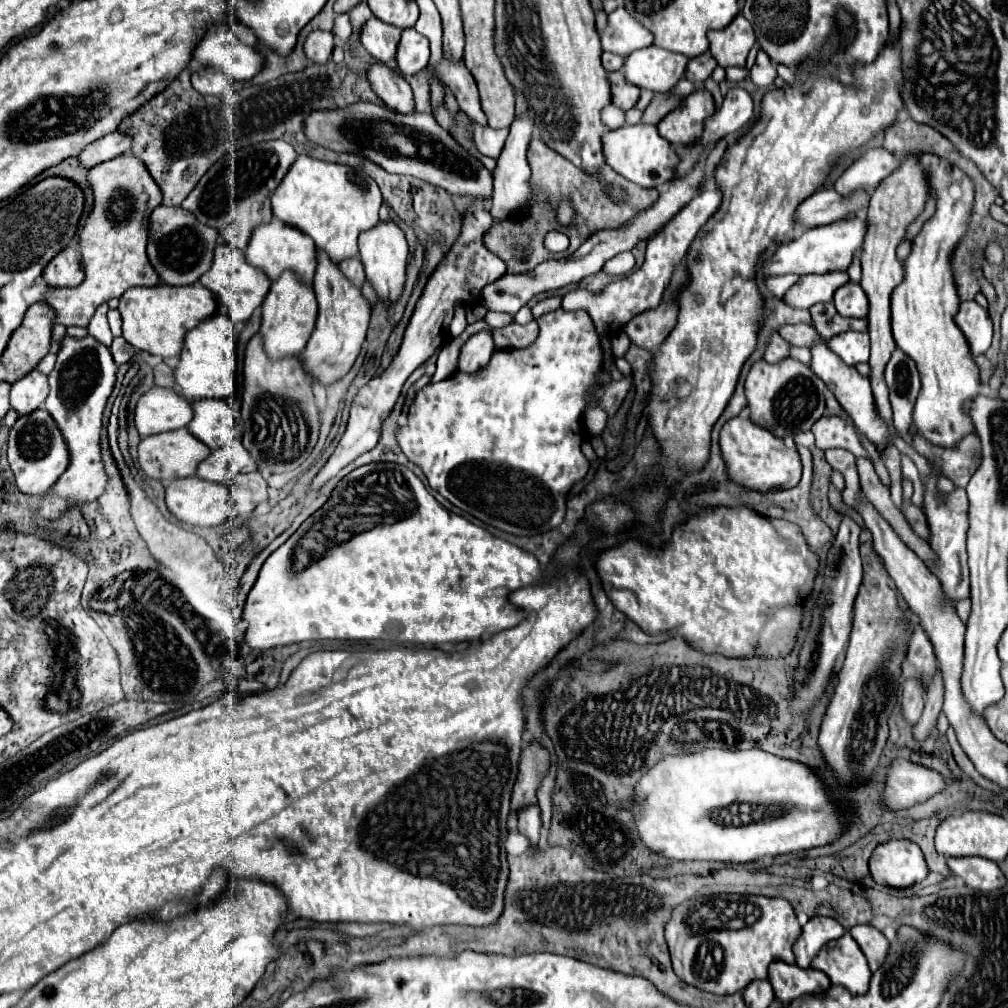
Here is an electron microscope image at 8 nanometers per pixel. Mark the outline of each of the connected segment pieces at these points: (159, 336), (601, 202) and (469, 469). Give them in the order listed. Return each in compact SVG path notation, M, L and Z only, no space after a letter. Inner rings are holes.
M198 281L186 287L172 287L166 283L156 287L132 287L120 297L118 311L122 315L122 337L138 351L148 351L150 355L166 359L178 357L184 335L214 315L216 297Z
M534 137L532 143L528 145L528 165L532 169L530 187L532 187L534 195L528 197L528 203L516 215L508 217L504 221L496 219L484 235L484 247L490 247L490 251L506 263L510 273L526 273L526 271L532 271L532 267L536 267L542 261L568 257L592 233L602 231L602 229L622 227L626 221L634 219L640 211L648 209L658 199L656 189L644 189L644 187L620 177L610 167L602 167L596 175L588 175L586 171L572 167L572 163L568 163L562 155L556 155L556 151L552 151L544 143L540 143L538 137ZM604 181L616 181L618 185L622 185L630 193L630 199L624 205L614 205L612 201L608 201L606 195L602 193ZM564 195L568 195L568 199L572 199L572 207L576 207L576 223L572 223L572 227L558 227L558 223L556 223L556 203L560 203L560 199L564 199ZM548 231L566 233L570 239L570 247L562 253L550 253L544 247L544 237Z
M556 309L552 313L546 313L538 319L540 325L540 335L538 339L526 347L526 349L502 349L502 351L494 351L492 359L488 363L488 367L480 369L478 373L454 373L452 377L440 381L440 383L428 383L424 389L420 389L416 393L414 403L410 405L408 411L408 425L400 427L398 431L398 443L404 451L404 455L416 463L422 473L426 475L430 487L434 491L438 491L442 497L446 497L452 505L456 505L458 509L470 513L472 517L480 519L486 525L492 525L500 531L512 533L512 535L540 535L546 533L550 529L556 529L562 521L564 521L564 513L566 513L566 495L570 491L570 487L580 481L586 473L588 473L588 459L582 455L580 445L582 445L582 437L584 437L584 427L582 427L582 413L586 407L586 391L592 387L594 377L600 371L602 365L602 347L600 347L600 337L596 333L596 327L592 323L592 319L588 319L588 315L584 311L564 311L564 309Z

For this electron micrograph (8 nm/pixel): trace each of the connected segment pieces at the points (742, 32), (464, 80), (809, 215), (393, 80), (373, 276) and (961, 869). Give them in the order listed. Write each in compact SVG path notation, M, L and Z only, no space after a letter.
M738 13L730 25L720 31L708 31L710 53L720 67L744 67L748 51L756 43L752 25Z
M440 59L438 63L438 71L442 81L452 89L452 93L458 99L460 111L464 111L474 123L480 123L482 127L486 127L486 115L480 107L480 97L478 97L478 87L474 77L470 75L470 71L464 67L464 61L448 61L448 59Z
M832 187L822 189L808 197L804 203L800 203L796 211L796 225L808 229L846 219L848 215L864 211L868 207L868 199L870 195L864 195L864 191L856 191L856 195L844 197Z
M384 63L372 65L368 71L368 81L370 81L372 89L376 91L376 95L390 109L394 109L396 113L402 113L402 115L414 113L412 89L398 73L394 73L394 69L390 65L384 65Z
M390 221L378 223L374 229L366 231L358 239L360 245L360 261L366 271L366 279L376 291L378 299L386 305L392 305L400 299L404 281L406 281L406 259L408 259L408 243L404 239L404 233Z
M948 857L946 865L952 873L964 879L964 883L978 891L994 891L1006 885L1000 867L984 857Z

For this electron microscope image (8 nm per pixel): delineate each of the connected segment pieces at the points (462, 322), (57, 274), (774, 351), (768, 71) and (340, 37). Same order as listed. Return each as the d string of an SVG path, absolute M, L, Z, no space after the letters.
M458 307L458 309L456 309L456 315L454 315L454 319L452 319L452 325L450 325L450 333L452 333L454 337L458 337L464 329L466 329L466 313L464 313L462 307Z
M68 245L64 251L60 251L60 255L56 255L56 259L52 259L44 267L42 277L52 287L76 287L84 279L80 249Z
M774 333L774 335L770 337L768 347L766 347L764 359L766 359L768 363L778 363L778 361L782 361L782 359L786 359L786 357L790 357L790 343L784 341L778 333Z
M760 49L758 57L756 57L756 63L750 69L750 79L758 87L770 87L774 83L774 77L776 77L776 67L770 61L770 57Z
M336 15L334 19L334 27L332 27L332 33L334 33L334 39L336 43L344 43L350 33L352 33L352 27L350 27L350 18L349 15Z

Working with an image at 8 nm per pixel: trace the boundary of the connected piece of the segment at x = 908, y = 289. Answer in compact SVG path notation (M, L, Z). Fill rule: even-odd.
M926 153L920 155L920 161L930 169L928 189L930 195L934 195L936 211L912 239L912 251L904 259L904 283L892 293L892 333L896 345L916 361L922 379L912 425L916 425L918 435L930 443L954 447L962 437L974 431L964 405L978 395L980 387L978 367L970 347L954 323L960 297L952 275L952 255L968 231L974 207L974 183L948 159Z

